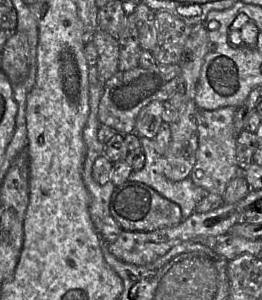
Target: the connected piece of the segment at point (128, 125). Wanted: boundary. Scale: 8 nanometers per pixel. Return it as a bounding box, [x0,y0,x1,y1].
[98,64,180,136]

